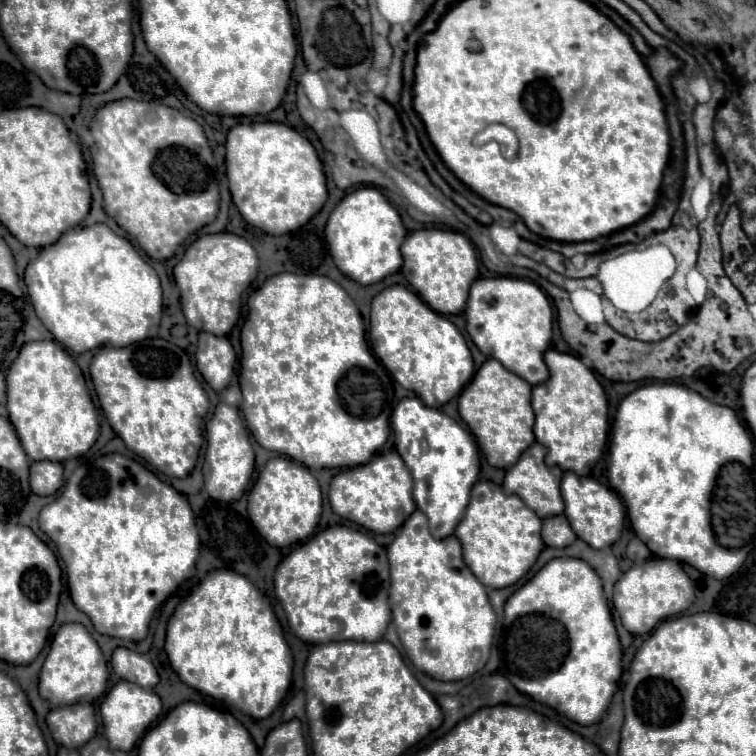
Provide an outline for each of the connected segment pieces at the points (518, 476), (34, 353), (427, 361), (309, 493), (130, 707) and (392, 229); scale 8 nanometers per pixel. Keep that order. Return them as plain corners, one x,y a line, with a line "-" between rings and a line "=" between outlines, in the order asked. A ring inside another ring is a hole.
533,443
515,465
511,465
505,473
505,481
503,481
503,491
507,495
519,495
525,505
529,505
541,519
563,513
563,501
561,501
561,491
559,491
559,483
561,483
561,475
563,471
559,467
547,467
545,465
545,447
539,443
=
55,339
31,341
21,347
7,373
7,411
17,437
31,461
67,461
89,451
97,441
99,421
85,377
73,357
=
391,285
373,297
369,341
375,357
393,379
401,387
415,391
429,407
439,409
445,405
461,393
473,377
471,351
459,329
403,285
=
273,457
261,469
247,497
247,513
259,535
273,547
289,547
307,539
321,517
321,489
309,469
289,457
=
119,681
117,685
113,685
101,703
101,721
111,749
129,751
143,737
149,725
159,717
159,713
161,713
161,699
155,693
149,693
129,681
=
359,187
343,197
331,211
325,225
325,239
337,269
361,285
371,285
399,271
401,243
407,231
397,209
385,199
377,187

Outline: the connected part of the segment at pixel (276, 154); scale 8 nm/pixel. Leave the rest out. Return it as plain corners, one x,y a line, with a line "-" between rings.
239,123
227,133
225,167
233,203
241,217
269,233
283,235
305,225
327,201
325,175
313,145
283,123

